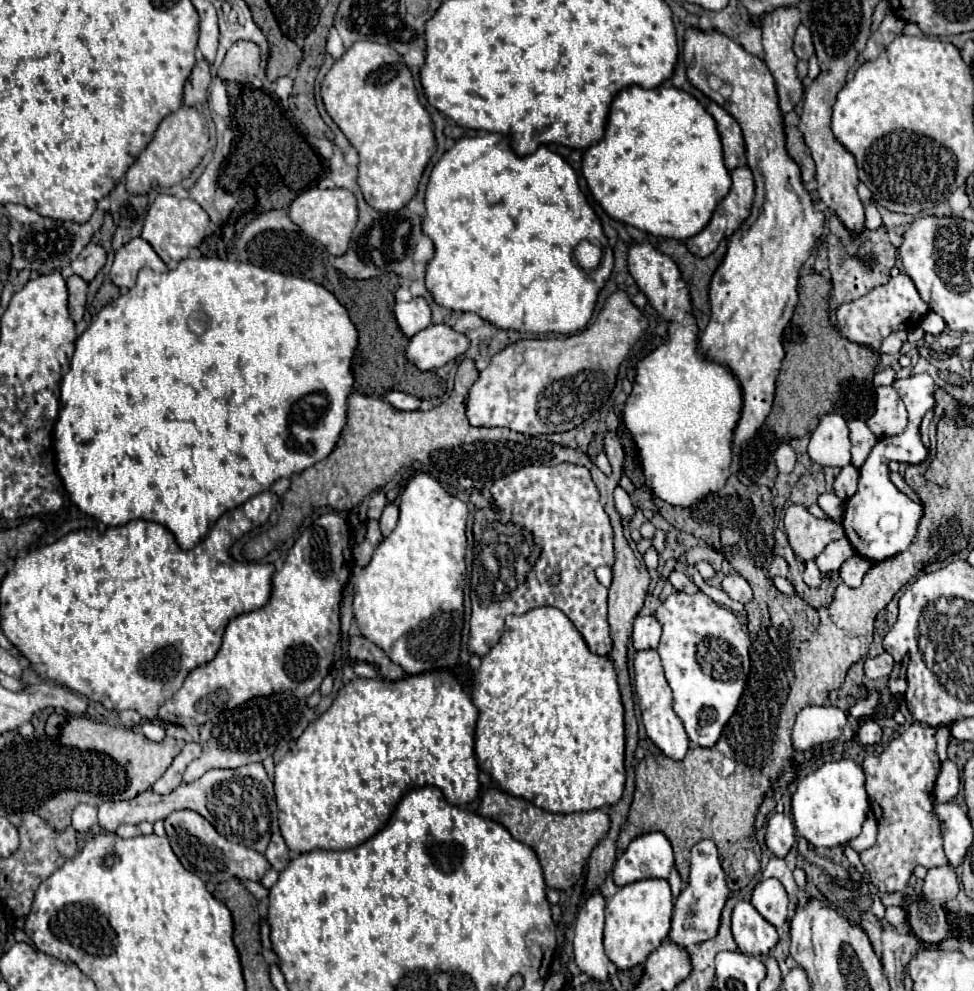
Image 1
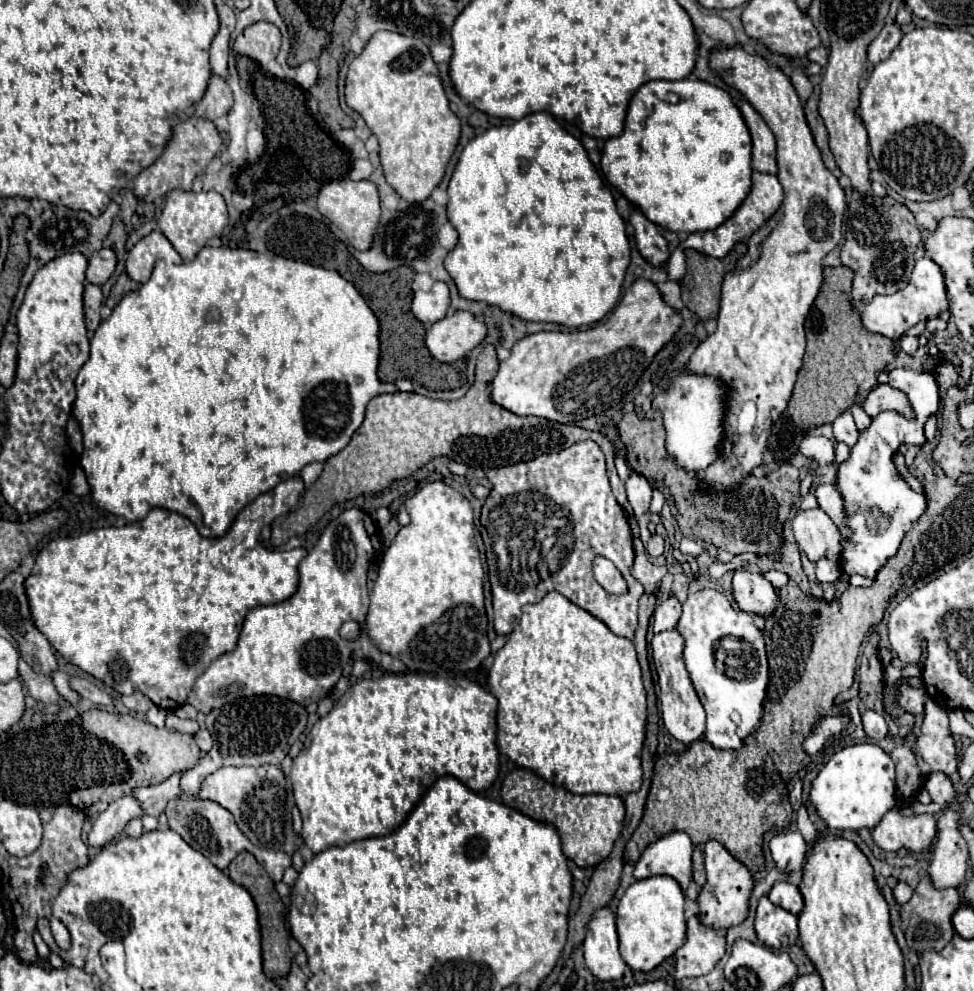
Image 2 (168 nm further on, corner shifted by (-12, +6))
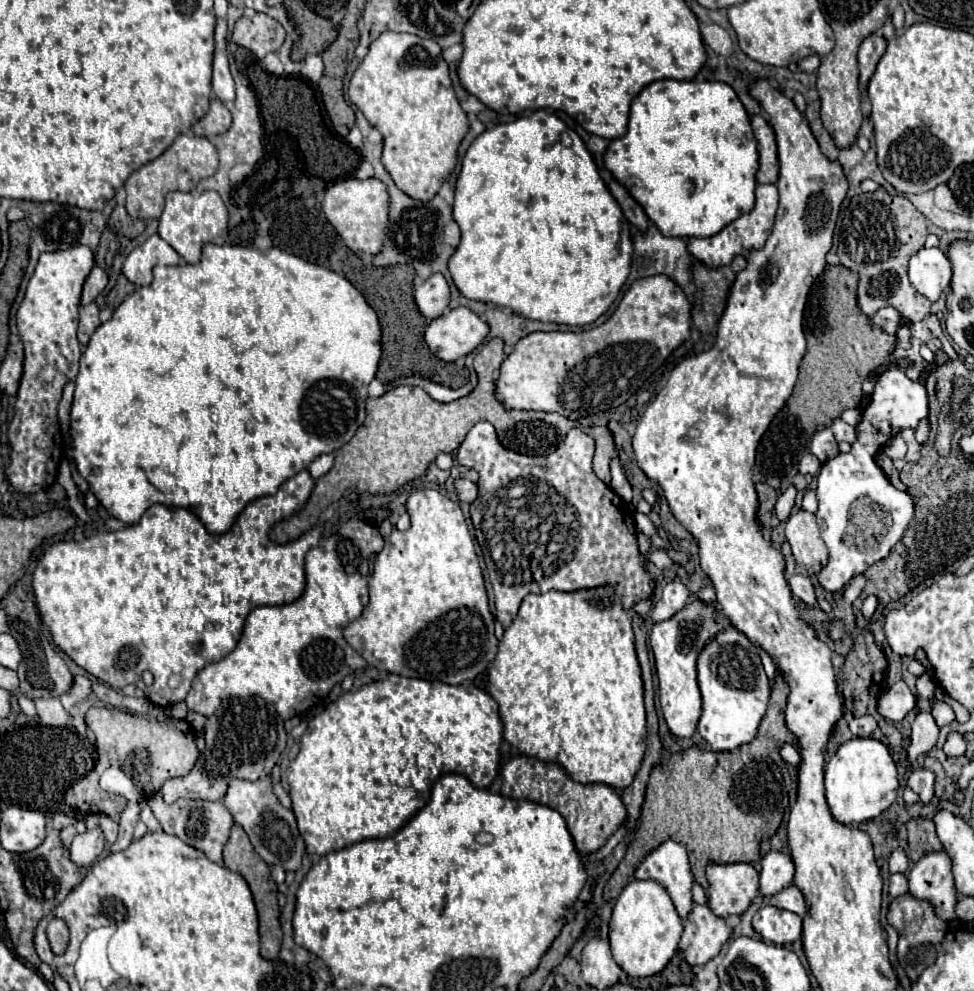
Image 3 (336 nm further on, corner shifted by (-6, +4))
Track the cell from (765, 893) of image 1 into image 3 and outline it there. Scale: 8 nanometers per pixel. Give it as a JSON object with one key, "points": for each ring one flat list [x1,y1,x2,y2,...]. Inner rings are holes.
{"points":[[788,885,786,889,774,893,770,899,768,899,770,905,778,907,778,909,786,909,786,911,792,911,796,915,804,915,806,913,806,905,804,905,804,897,800,893,800,889,796,885]]}

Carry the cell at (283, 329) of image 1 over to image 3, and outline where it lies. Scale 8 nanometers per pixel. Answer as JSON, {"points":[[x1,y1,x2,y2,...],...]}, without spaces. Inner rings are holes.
{"points":[[204,245,202,259,196,265,158,265,150,285,128,295,112,317,102,323,90,337,80,359,76,377,74,403,70,411,72,459,80,475,88,481,98,503,126,525,138,523,144,511,156,503,166,507,184,507,192,511,212,535,226,533,240,511,254,499,274,495,278,487,304,471,316,457,332,453,346,445,364,421,368,385,376,375,380,361,380,323,374,309,364,301,360,291,342,275,312,265,280,249,258,251,242,245]]}

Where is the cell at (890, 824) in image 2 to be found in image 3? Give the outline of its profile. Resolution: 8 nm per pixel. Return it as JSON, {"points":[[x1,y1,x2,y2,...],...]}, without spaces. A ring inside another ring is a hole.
{"points":[[916,769,908,781,906,781,906,787,916,791,920,795,920,801,924,805,930,805,932,803,932,797,934,797,934,783,936,783,936,775,928,769]]}

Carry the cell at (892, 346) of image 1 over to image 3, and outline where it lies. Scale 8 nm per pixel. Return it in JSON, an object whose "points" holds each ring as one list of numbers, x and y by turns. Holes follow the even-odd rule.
{"points":[[882,187,874,193,852,197,844,211,836,253,844,267,860,275,858,305,864,315,880,309,880,295,884,295,884,305,892,297,892,307,902,309,910,323,918,323,930,315,930,301,914,293,908,281,908,259,922,249,926,237,926,217,906,197,892,197]]}

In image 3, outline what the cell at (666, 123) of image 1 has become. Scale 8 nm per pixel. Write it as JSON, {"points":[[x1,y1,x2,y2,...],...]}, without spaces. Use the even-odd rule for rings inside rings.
{"points":[[664,79,664,81,654,81,648,87,644,87,636,95,636,99,632,101,632,105,630,105,630,123,628,123,626,135,620,137,620,139,610,141,610,149,606,149,606,153,604,153,604,167,642,205,642,209,650,217,650,221,662,233,666,233,670,237,712,237,722,227,726,227,730,221,734,221,742,213,748,213,754,207,754,187,756,187,754,173,758,171,758,151,756,151,756,145,754,145,754,135,750,133,748,113,742,107,742,103,738,101,734,89,730,85,726,85,726,83,718,83,718,81,674,81,674,79]]}

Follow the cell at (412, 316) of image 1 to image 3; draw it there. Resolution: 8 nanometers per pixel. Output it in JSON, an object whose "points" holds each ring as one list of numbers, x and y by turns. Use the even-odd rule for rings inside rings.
{"points":[[440,273,432,275,420,287,416,287,414,299,416,299,420,313,428,321,440,317,448,309,448,303,450,303,450,291,448,291,446,279]]}

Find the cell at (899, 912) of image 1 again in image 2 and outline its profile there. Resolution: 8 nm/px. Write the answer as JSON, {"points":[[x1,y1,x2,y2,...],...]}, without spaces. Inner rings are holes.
{"points":[[898,881,898,885,894,887,894,897,896,897,896,901,898,901,900,905,904,905,904,903,912,897,910,885,908,885,906,881]]}

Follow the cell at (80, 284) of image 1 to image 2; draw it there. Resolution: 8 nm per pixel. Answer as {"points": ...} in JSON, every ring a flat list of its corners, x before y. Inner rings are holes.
{"points":[[86,285,86,289,84,289,84,313,86,313,86,327,90,333,94,333,98,323,100,323,100,305,102,305,100,287]]}

